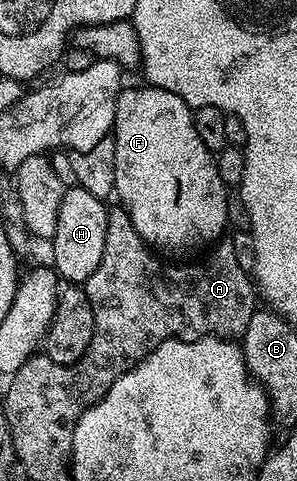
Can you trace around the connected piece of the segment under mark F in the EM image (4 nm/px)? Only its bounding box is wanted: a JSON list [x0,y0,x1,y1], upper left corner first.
[112,88,228,249]

